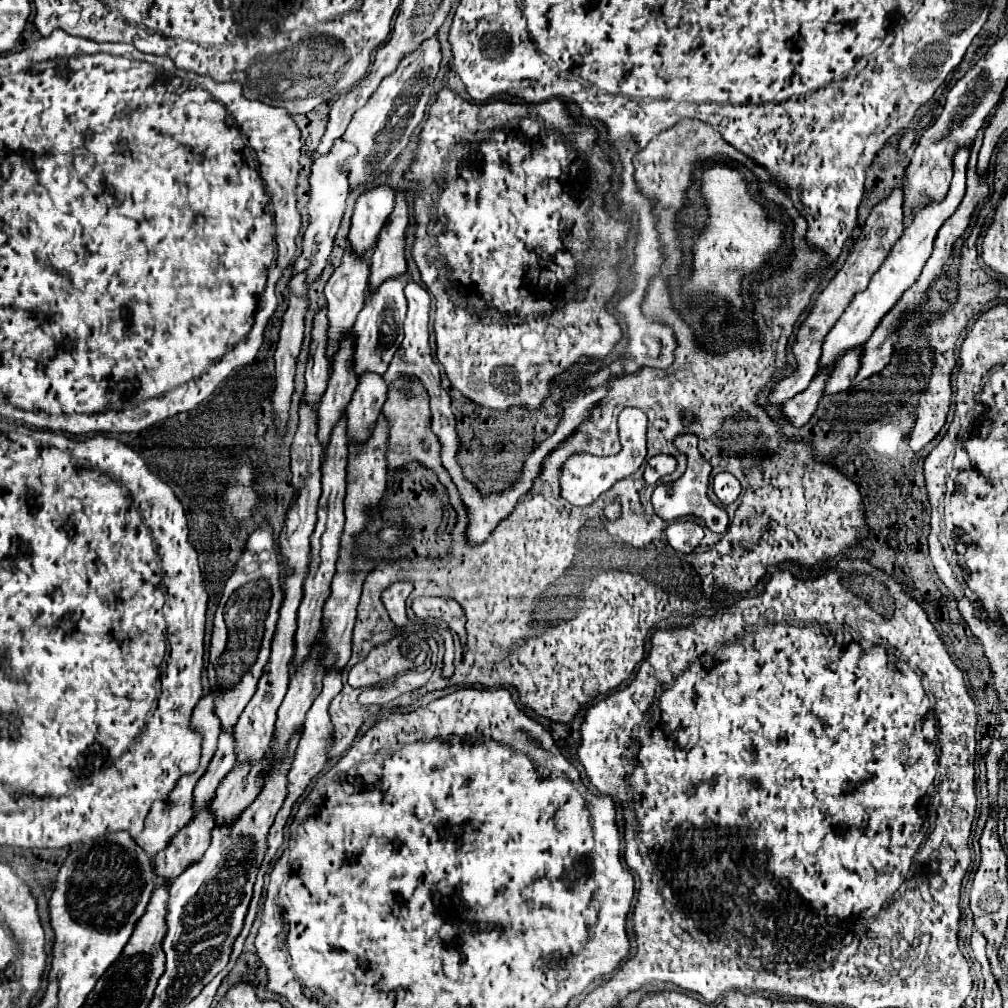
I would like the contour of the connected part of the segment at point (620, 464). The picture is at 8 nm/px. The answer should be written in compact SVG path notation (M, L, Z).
M624 437L624 449L618 455L612 457L592 457L588 453L582 455L572 455L562 469L562 477L560 477L560 487L562 487L562 497L566 501L570 501L572 505L590 505L594 503L604 491L608 491L616 481L632 475L638 471L642 463L642 455L640 455L640 439L632 439L632 437Z

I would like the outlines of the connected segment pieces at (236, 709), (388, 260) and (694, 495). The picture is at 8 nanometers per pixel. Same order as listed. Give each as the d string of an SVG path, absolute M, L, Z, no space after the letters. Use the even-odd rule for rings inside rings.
M256 527L244 545L244 551L228 577L224 589L222 589L222 601L214 615L214 633L212 633L212 645L210 645L210 657L208 657L208 677L212 691L216 693L216 715L222 721L222 729L230 731L234 723L238 721L240 713L248 705L252 697L226 697L228 689L240 681L242 675L252 673L252 665L256 661L256 655L260 651L260 643L266 629L266 619L270 611L272 597L276 593L276 599L282 599L282 587L280 587L280 565L276 555L276 543L272 527Z
M404 193L396 195L394 211L384 225L378 245L372 253L372 265L370 265L370 277L368 287L376 289L386 279L396 279L408 273L406 259L404 259L404 233L408 227L408 201Z
M680 435L676 441L676 447L688 455L688 469L686 473L672 485L660 485L656 487L656 491L652 493L652 505L656 509L656 513L664 519L664 521L676 521L676 519L686 519L686 517L694 517L704 521L704 525L708 529L712 529L714 533L724 533L728 527L728 515L722 507L718 507L714 501L708 499L708 477L710 477L710 463L698 453L696 447L696 437L694 435ZM706 499L708 499L708 507L706 507Z

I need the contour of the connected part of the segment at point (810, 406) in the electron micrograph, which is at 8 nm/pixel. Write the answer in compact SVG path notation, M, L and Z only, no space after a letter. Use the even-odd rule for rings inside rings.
M826 369L824 373L818 373L812 379L812 383L810 383L810 387L806 391L802 391L800 395L786 401L786 405L782 407L782 417L788 419L798 429L804 427L812 419L812 415L814 415L814 411L818 407L818 401L822 399L824 383L830 377L830 373L832 373L832 369Z

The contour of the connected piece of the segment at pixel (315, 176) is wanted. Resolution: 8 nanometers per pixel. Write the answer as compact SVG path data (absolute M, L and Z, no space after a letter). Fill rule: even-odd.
M338 139L334 143L334 149L330 155L320 157L314 165L312 165L312 173L310 173L310 199L306 205L308 211L308 227L304 231L302 237L302 255L294 261L292 265L292 275L304 273L306 275L306 285L310 287L314 281L320 279L324 267L328 265L328 257L332 253L332 245L334 245L334 235L338 231L342 213L344 213L344 203L348 197L348 185L346 185L346 173L342 171L342 161L346 159L346 155L354 155L356 147L352 143L346 143L342 139Z

